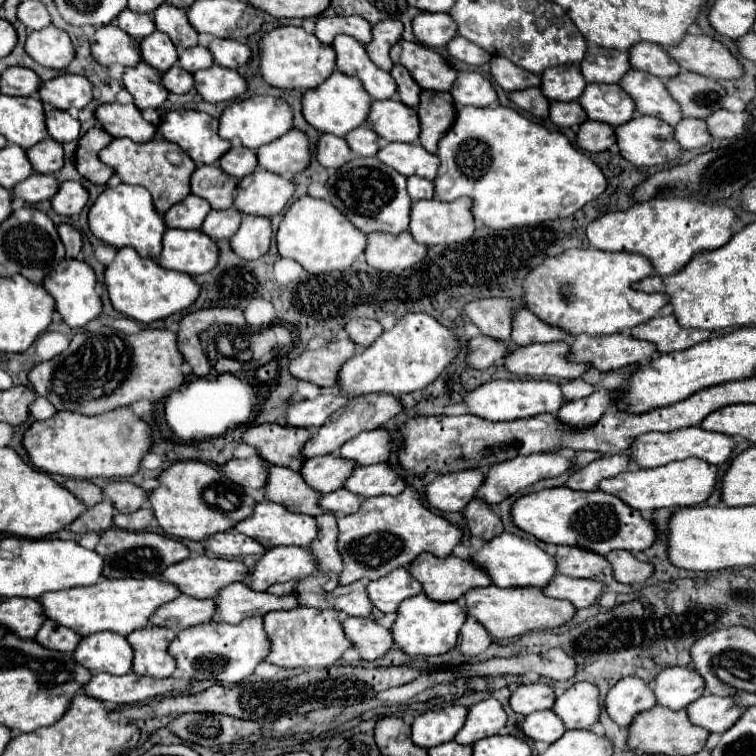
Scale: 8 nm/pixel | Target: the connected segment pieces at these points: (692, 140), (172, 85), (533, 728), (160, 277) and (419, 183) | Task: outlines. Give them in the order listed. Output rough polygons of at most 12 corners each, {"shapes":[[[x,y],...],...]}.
{"shapes":[[[683,118],[673,130],[681,148],[703,146],[709,136],[703,120]],[[177,64],[161,76],[167,92],[187,94],[193,76]],[[551,710],[525,716],[519,726],[527,738],[547,744],[565,732]],[[133,248],[117,250],[105,286],[119,314],[143,324],[189,308],[191,276]],[[407,178],[407,192],[413,202],[433,198],[433,182]]]}

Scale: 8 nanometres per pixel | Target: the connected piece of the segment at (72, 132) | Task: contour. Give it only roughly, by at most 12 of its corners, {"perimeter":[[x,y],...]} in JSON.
{"perimeter":[[63,110],[45,112],[49,138],[79,138],[79,122]]}

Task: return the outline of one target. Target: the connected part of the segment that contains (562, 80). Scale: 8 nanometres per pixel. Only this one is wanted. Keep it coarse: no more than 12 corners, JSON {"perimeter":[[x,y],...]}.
{"perimeter":[[575,64],[541,74],[549,102],[581,96],[585,80]]}

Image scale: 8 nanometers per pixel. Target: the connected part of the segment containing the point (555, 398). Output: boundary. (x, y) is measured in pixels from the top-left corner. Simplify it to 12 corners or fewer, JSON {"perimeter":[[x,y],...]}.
{"perimeter":[[493,380],[467,394],[485,420],[557,414],[565,404],[549,380]]}

